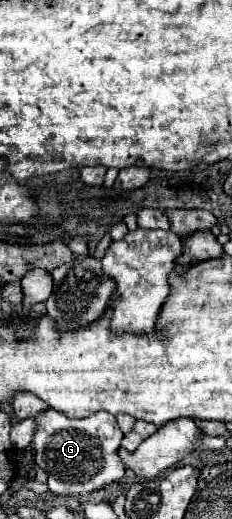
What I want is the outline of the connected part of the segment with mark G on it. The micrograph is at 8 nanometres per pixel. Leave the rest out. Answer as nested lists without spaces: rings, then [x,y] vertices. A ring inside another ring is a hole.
[[[47,408],[33,420],[37,422],[33,432],[35,460],[47,472],[47,486],[53,494],[77,498],[107,488],[123,478],[125,466],[117,454],[123,432],[119,430],[115,416],[109,412],[97,412],[89,418],[73,420],[53,408]]]

